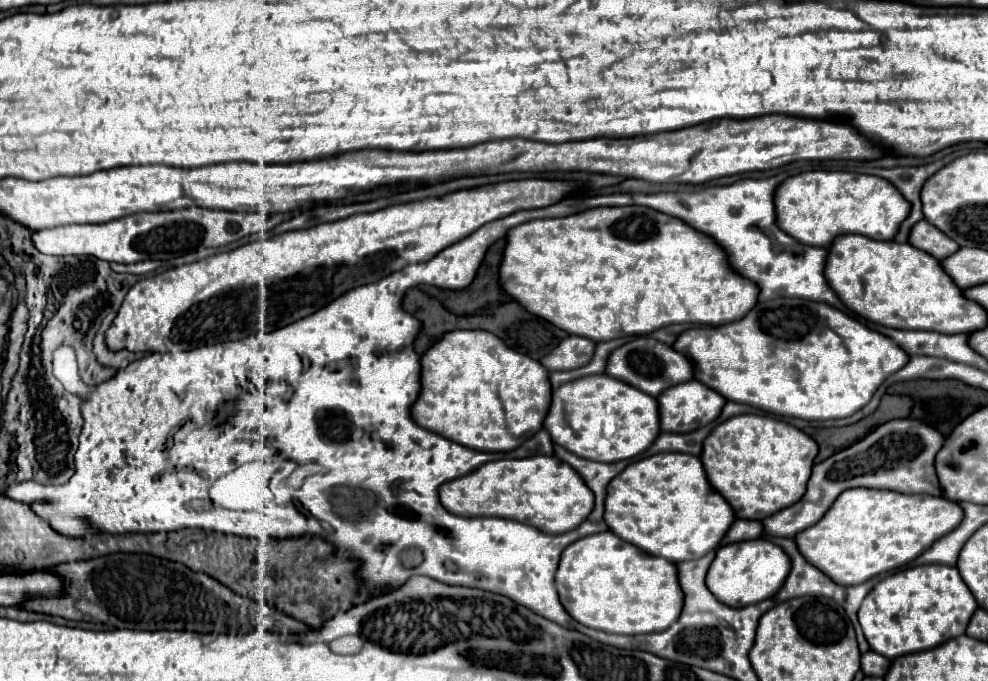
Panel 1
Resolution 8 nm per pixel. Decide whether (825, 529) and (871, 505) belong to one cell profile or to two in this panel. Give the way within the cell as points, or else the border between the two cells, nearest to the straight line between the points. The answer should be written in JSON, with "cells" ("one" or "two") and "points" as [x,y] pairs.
{"cells":"one","points":[[847,517]]}

